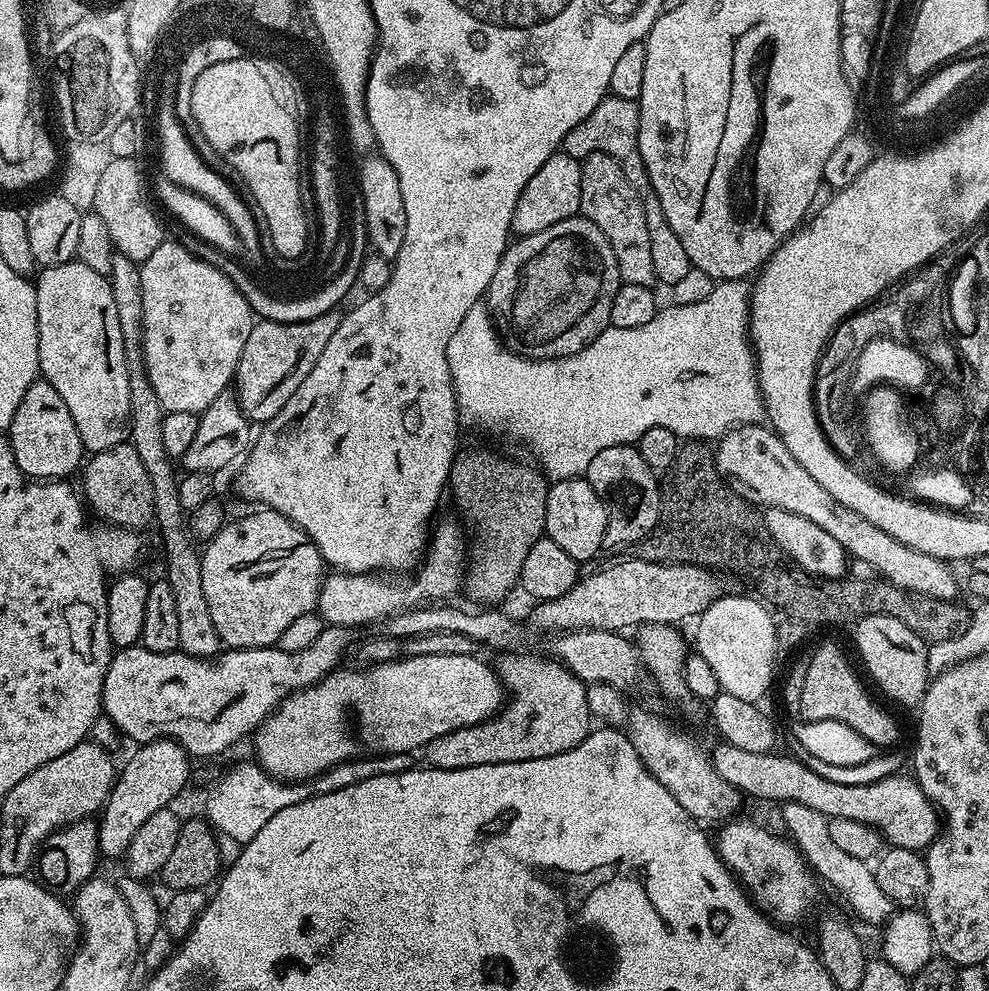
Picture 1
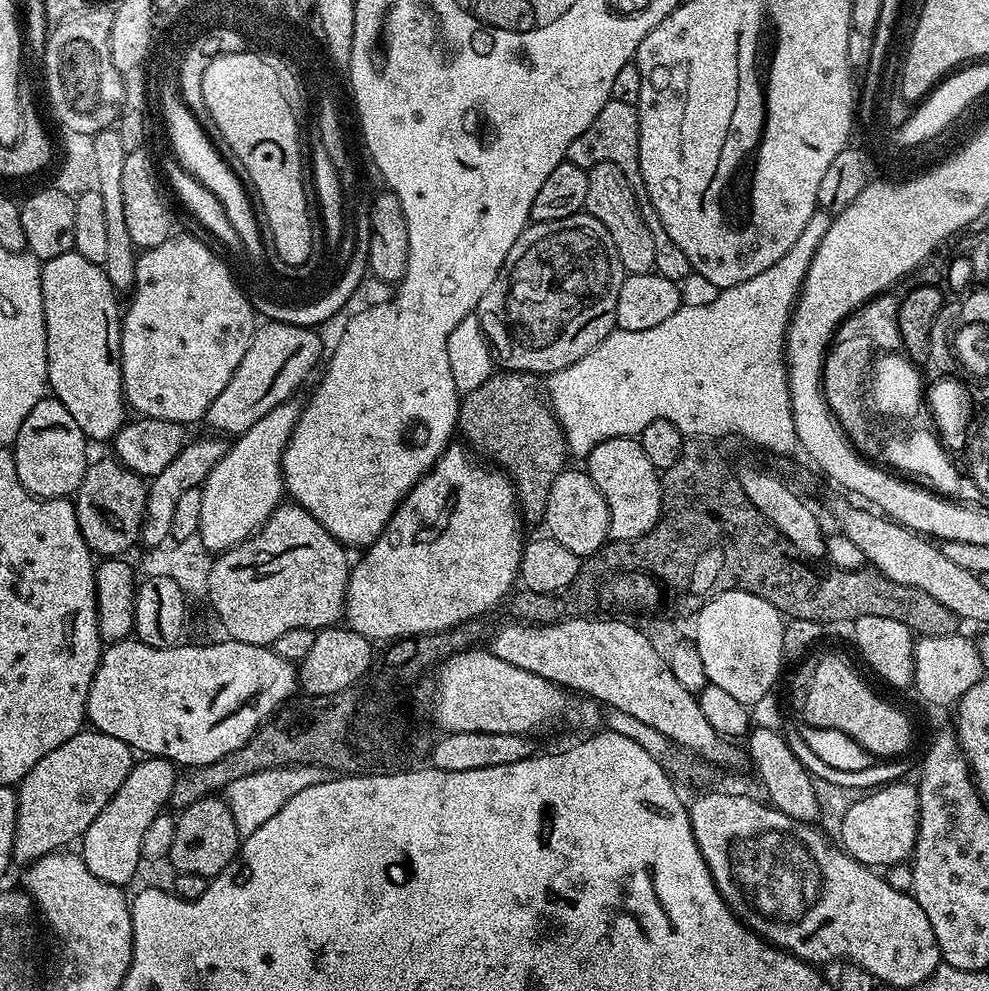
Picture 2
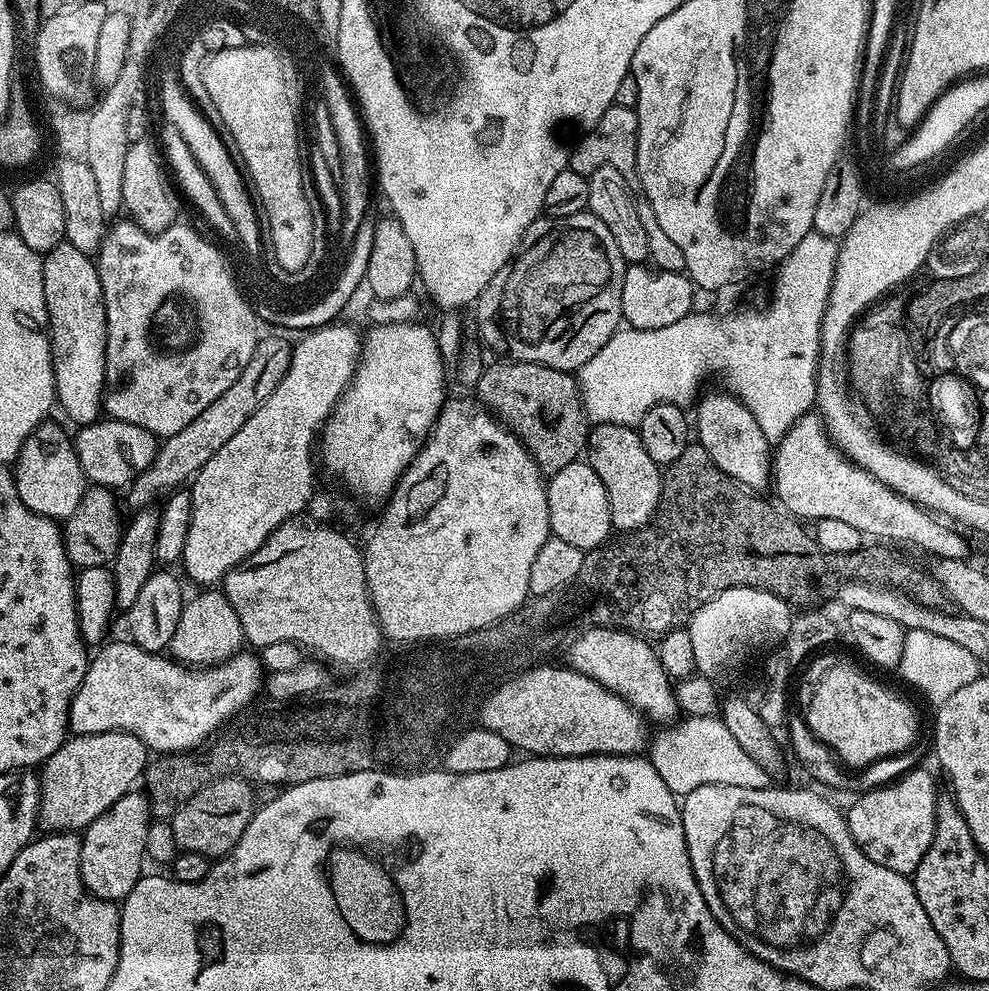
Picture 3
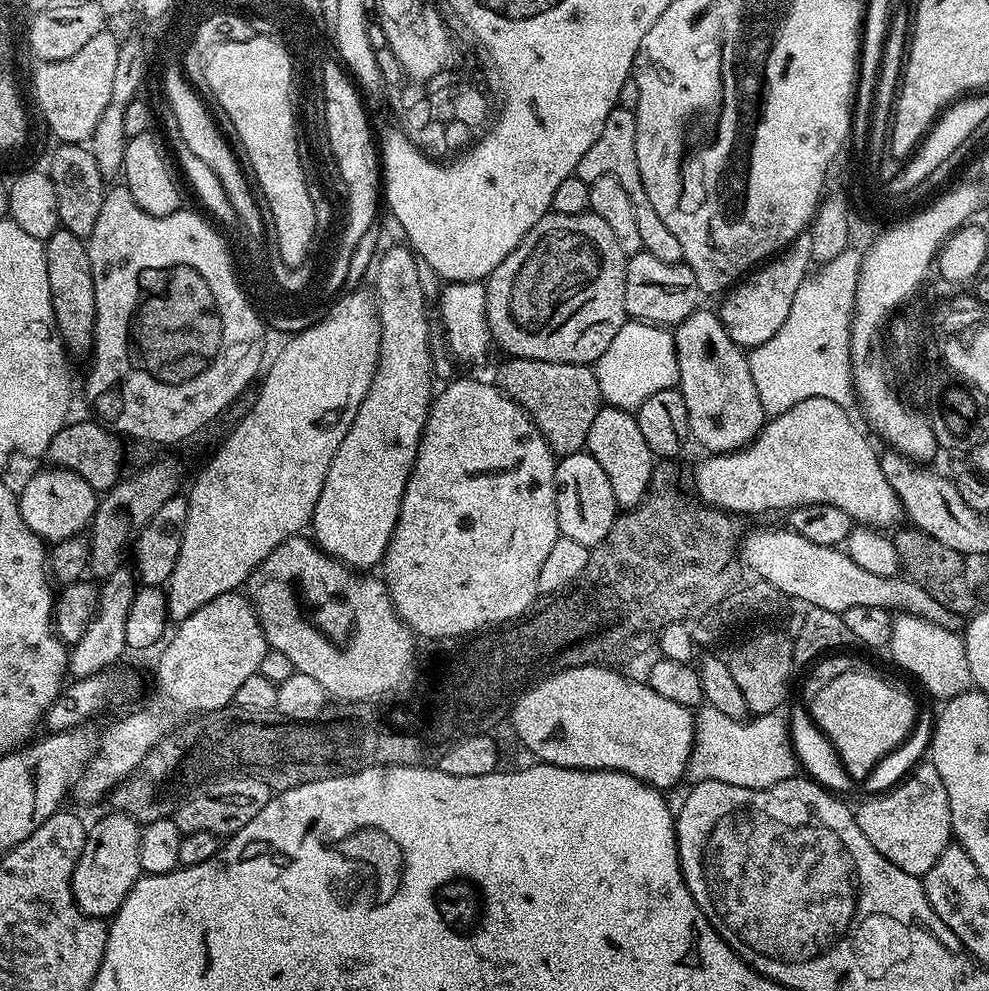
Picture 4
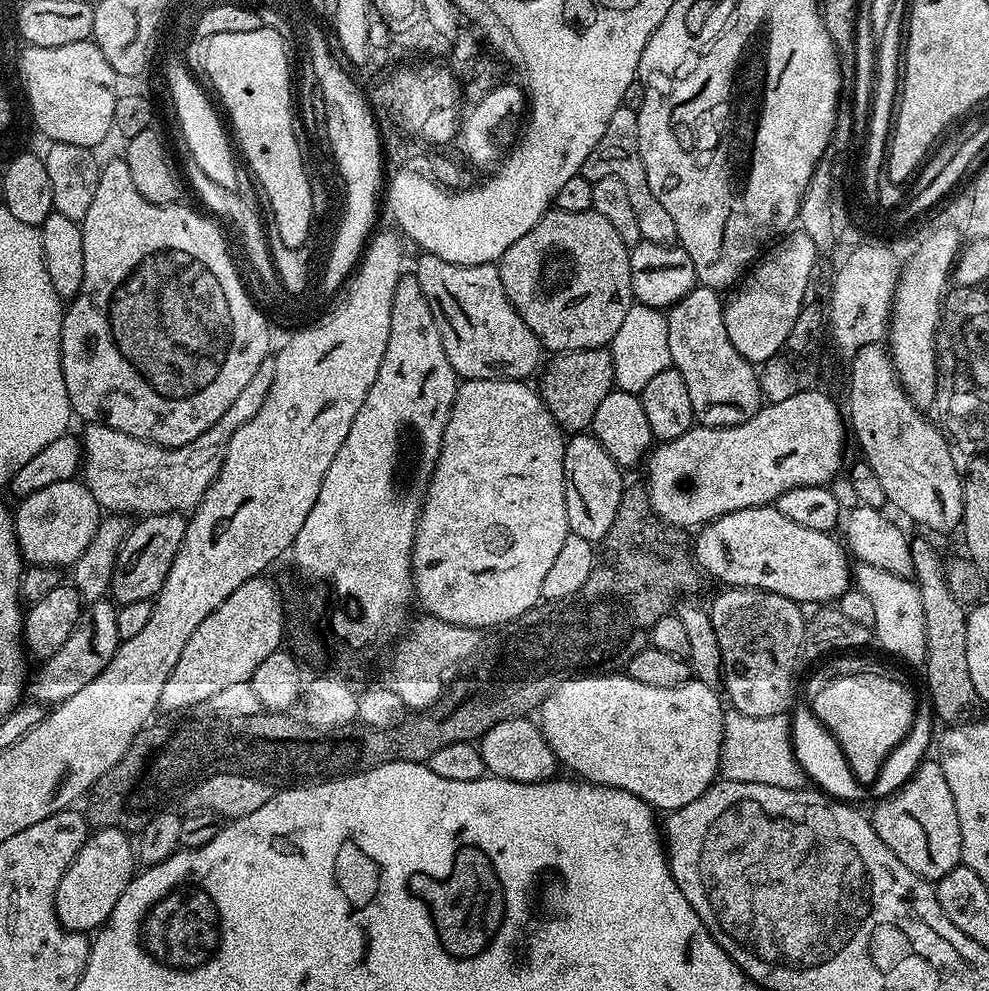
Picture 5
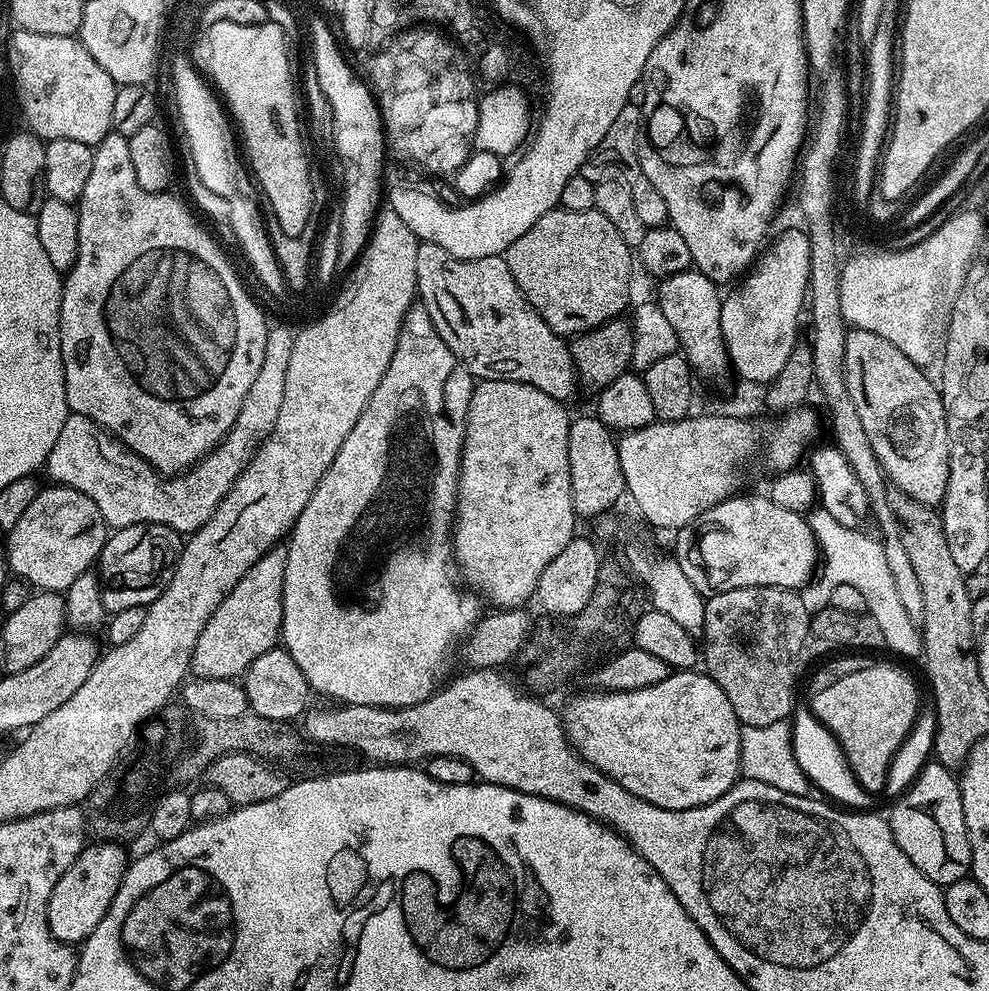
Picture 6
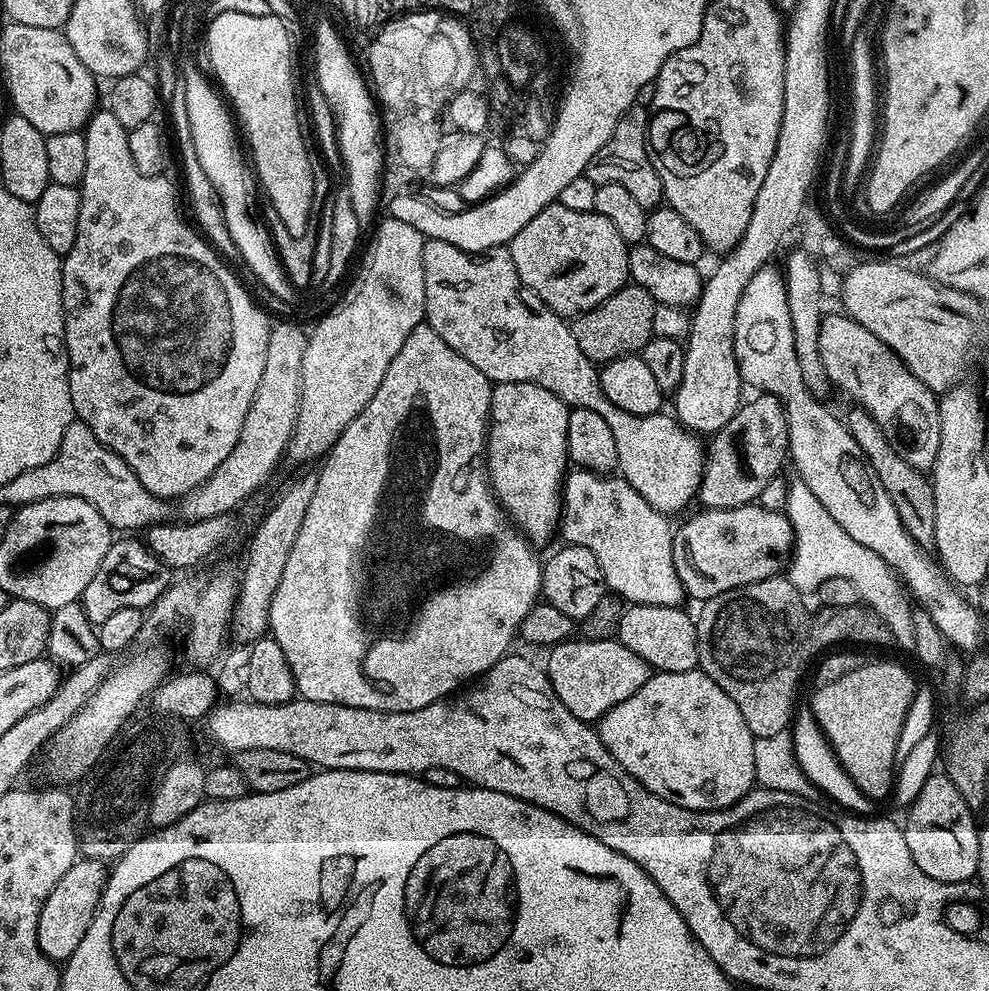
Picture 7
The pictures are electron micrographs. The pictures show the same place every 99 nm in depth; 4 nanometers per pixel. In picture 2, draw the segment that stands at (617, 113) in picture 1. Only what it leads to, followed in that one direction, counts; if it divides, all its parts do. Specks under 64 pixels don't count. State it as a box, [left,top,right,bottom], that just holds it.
[566,99,693,282]

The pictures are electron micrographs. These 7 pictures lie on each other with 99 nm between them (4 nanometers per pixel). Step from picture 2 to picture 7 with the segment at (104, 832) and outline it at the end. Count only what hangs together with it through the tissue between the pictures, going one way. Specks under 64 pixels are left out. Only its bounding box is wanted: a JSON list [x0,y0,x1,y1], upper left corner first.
[38,858,109,962]

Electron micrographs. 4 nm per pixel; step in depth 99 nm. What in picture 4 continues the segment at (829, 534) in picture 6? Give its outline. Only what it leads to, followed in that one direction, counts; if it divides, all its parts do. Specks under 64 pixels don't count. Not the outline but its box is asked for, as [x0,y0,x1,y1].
[886,614,973,702]

